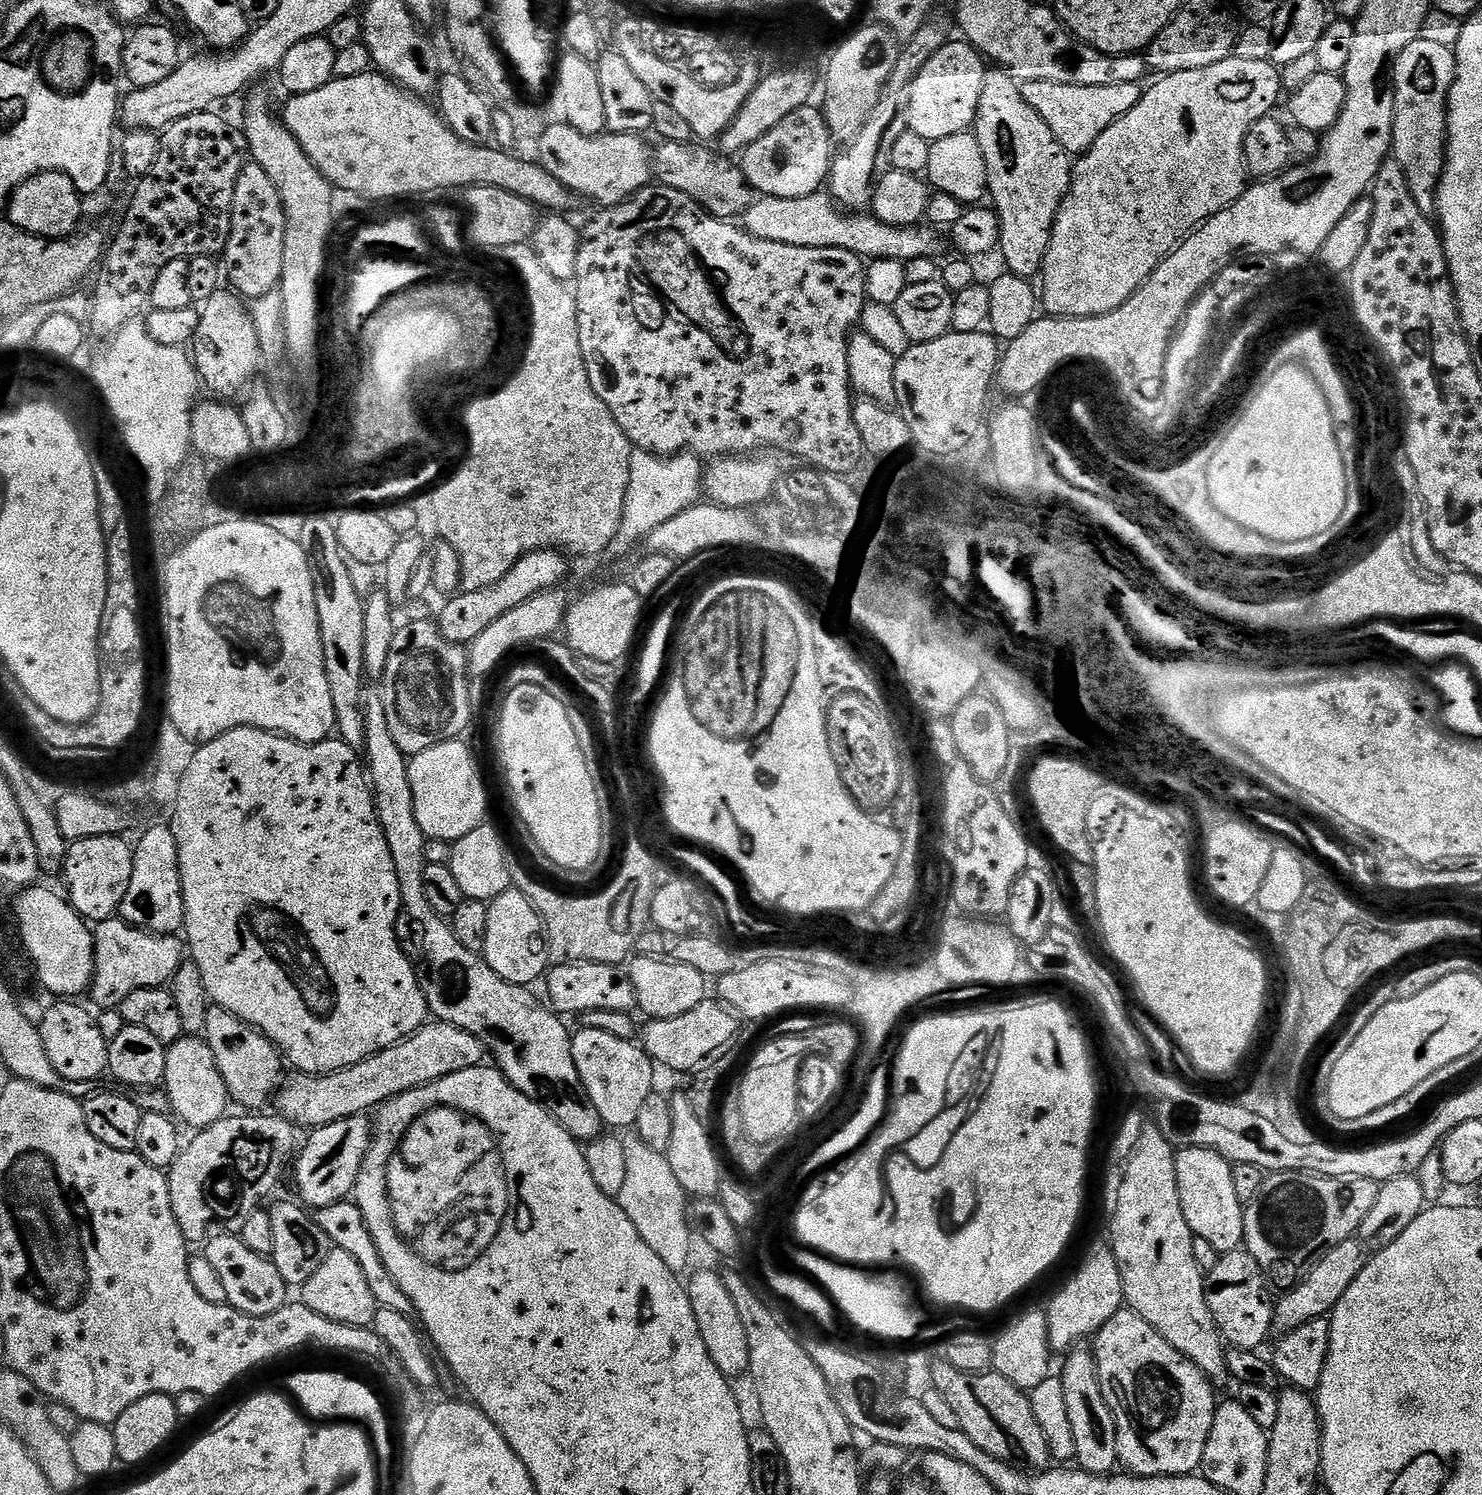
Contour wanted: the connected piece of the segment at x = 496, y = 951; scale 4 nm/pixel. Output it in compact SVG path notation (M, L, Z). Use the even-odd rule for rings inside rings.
M512 890L491 901L487 909L487 938L482 953L484 961L494 970L494 974L498 974L498 978L511 984L532 986L532 983L543 974L544 967L549 967L550 964L548 942L540 915L526 897Z

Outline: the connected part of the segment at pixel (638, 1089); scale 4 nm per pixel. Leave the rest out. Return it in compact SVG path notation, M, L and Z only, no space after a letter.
M581 1027L579 1031L572 1038L572 1057L590 1102L598 1106L598 1114L609 1129L631 1129L646 1098L650 1098L654 1091L655 1084L652 1083L656 1080L657 1072L654 1061L645 1054L639 1043L631 1039L623 1040L606 1030Z

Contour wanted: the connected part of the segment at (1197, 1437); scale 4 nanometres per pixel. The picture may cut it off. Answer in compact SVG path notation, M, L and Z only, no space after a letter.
M1121 1310L1116 1312L1112 1318L1100 1328L1094 1337L1094 1357L1096 1362L1096 1376L1102 1390L1102 1398L1106 1398L1106 1406L1110 1406L1110 1410L1114 1414L1114 1426L1116 1427L1116 1445L1118 1446L1118 1454L1120 1455L1119 1463L1125 1464L1127 1471L1133 1476L1191 1476L1200 1468L1202 1462L1202 1454L1206 1450L1206 1438L1210 1438L1210 1426L1214 1426L1214 1414L1218 1397L1212 1393L1213 1381L1204 1375L1202 1370L1198 1370L1198 1366L1194 1366L1194 1362L1190 1362L1178 1350L1174 1350L1174 1346L1170 1346L1170 1342L1166 1342L1166 1338L1162 1338L1162 1334L1158 1334L1154 1330L1154 1326L1150 1326L1146 1322L1146 1318L1142 1318L1137 1312L1131 1310Z

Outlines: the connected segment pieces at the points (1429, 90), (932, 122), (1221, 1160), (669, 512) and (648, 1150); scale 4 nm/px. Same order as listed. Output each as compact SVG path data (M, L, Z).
M1421 39L1410 42L1410 46L1406 46L1402 54L1398 54L1398 58L1392 63L1390 73L1390 83L1394 90L1391 155L1406 174L1406 182L1410 186L1410 194L1414 194L1414 202L1418 202L1418 210L1422 210L1422 214L1426 214L1429 218L1436 215L1436 191L1444 173L1444 153L1448 143L1448 95L1455 77L1455 51L1441 44Z
M948 41L924 64L909 87L909 129L930 142L969 131L975 125L985 73L985 59L971 44Z
M1181 1147L1176 1152L1176 1182L1182 1214L1186 1214L1186 1222L1193 1237L1207 1240L1219 1254L1237 1251L1244 1243L1244 1204L1238 1194L1234 1194L1232 1164L1229 1160L1217 1154L1214 1149Z
M633 449L630 470L630 486L627 487L622 522L614 541L610 542L604 553L605 559L622 559L634 544L647 539L656 527L695 506L702 498L704 464L694 452L679 452L666 457Z
M628 1132L622 1138L625 1151L626 1177L616 1197L619 1209L635 1224L643 1240L666 1263L668 1269L680 1274L686 1270L690 1249L691 1225L688 1215L688 1194L678 1182L677 1173L667 1157L649 1146L639 1133Z

